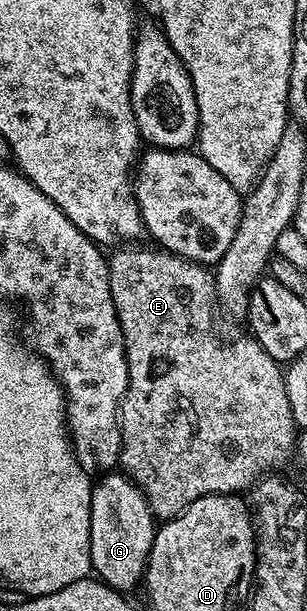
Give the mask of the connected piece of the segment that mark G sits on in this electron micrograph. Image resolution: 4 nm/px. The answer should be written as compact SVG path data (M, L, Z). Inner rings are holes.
M101 475L91 492L91 564L93 573L121 592L141 585L156 531L156 517L143 490L127 475Z

